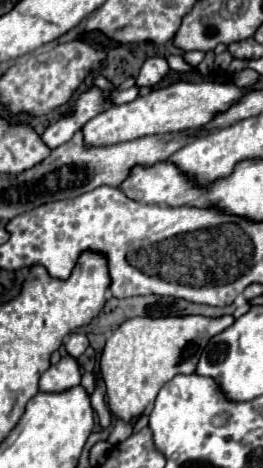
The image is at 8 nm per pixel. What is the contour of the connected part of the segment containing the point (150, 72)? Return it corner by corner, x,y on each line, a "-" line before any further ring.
148,58
138,74
138,80
136,84
140,88
150,88
150,86
156,86
166,74
168,74
168,62
164,58

